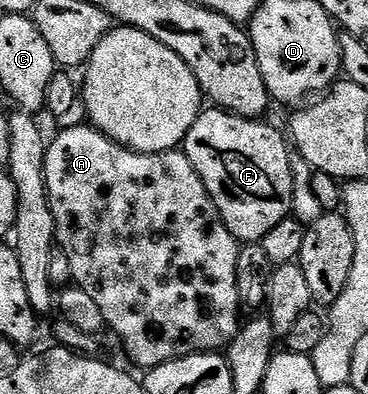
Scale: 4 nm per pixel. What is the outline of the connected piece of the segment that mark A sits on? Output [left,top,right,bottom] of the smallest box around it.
[45,126,241,370]

